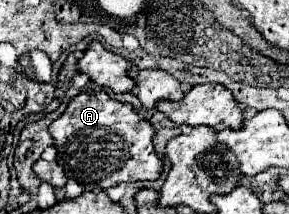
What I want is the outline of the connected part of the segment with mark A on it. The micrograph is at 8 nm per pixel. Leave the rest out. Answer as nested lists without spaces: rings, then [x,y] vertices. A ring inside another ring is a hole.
[[[81,92],[69,102],[67,110],[49,126],[49,134],[55,140],[57,162],[65,168],[65,174],[77,180],[87,192],[101,192],[121,182],[157,180],[163,172],[163,158],[157,156],[153,150],[153,136],[155,136],[153,124],[141,118],[131,104],[121,104],[107,96],[101,98],[89,92]]]

